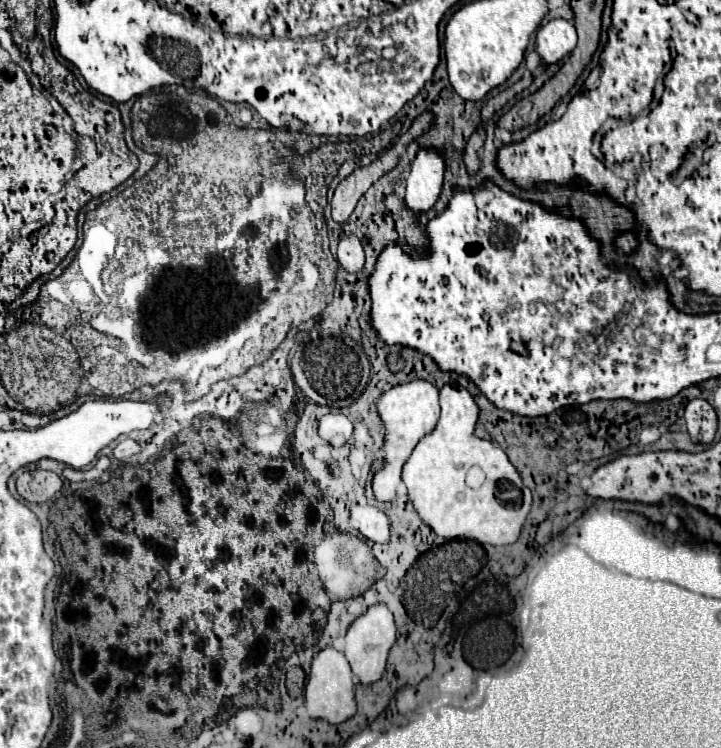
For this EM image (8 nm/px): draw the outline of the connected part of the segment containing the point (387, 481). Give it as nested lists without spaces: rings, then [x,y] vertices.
[[[412,379],[408,383],[396,385],[390,391],[386,391],[378,401],[378,411],[384,423],[384,459],[386,465],[374,475],[372,487],[374,495],[380,501],[392,501],[396,495],[396,487],[400,483],[400,473],[404,461],[410,457],[416,443],[434,429],[438,417],[440,417],[440,405],[438,405],[438,389],[426,381],[426,379]]]

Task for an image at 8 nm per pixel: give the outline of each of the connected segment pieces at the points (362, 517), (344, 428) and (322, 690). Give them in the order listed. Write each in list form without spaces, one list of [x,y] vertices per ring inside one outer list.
[[[358,503],[352,507],[350,515],[356,529],[364,535],[364,539],[370,539],[374,543],[388,543],[390,541],[390,517],[368,503]]]
[[[328,413],[320,419],[318,433],[332,447],[342,447],[354,433],[354,423],[344,413]]]
[[[328,647],[314,657],[312,673],[306,681],[304,697],[306,697],[306,711],[312,719],[322,719],[326,723],[344,723],[356,713],[352,671],[346,657],[340,651],[336,651],[334,647]]]

